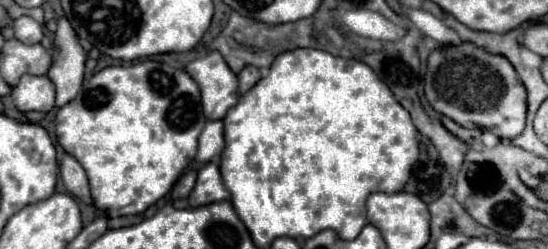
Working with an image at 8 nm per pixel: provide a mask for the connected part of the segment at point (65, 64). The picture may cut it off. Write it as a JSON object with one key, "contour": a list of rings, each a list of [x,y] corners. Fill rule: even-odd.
{"contour":[[[61,18],[59,28],[55,32],[53,64],[47,72],[49,80],[55,84],[57,90],[57,98],[55,98],[57,108],[65,106],[67,102],[71,102],[71,98],[75,98],[75,94],[79,94],[83,86],[85,60],[87,54],[79,46],[71,24],[67,22],[67,18]]]}

